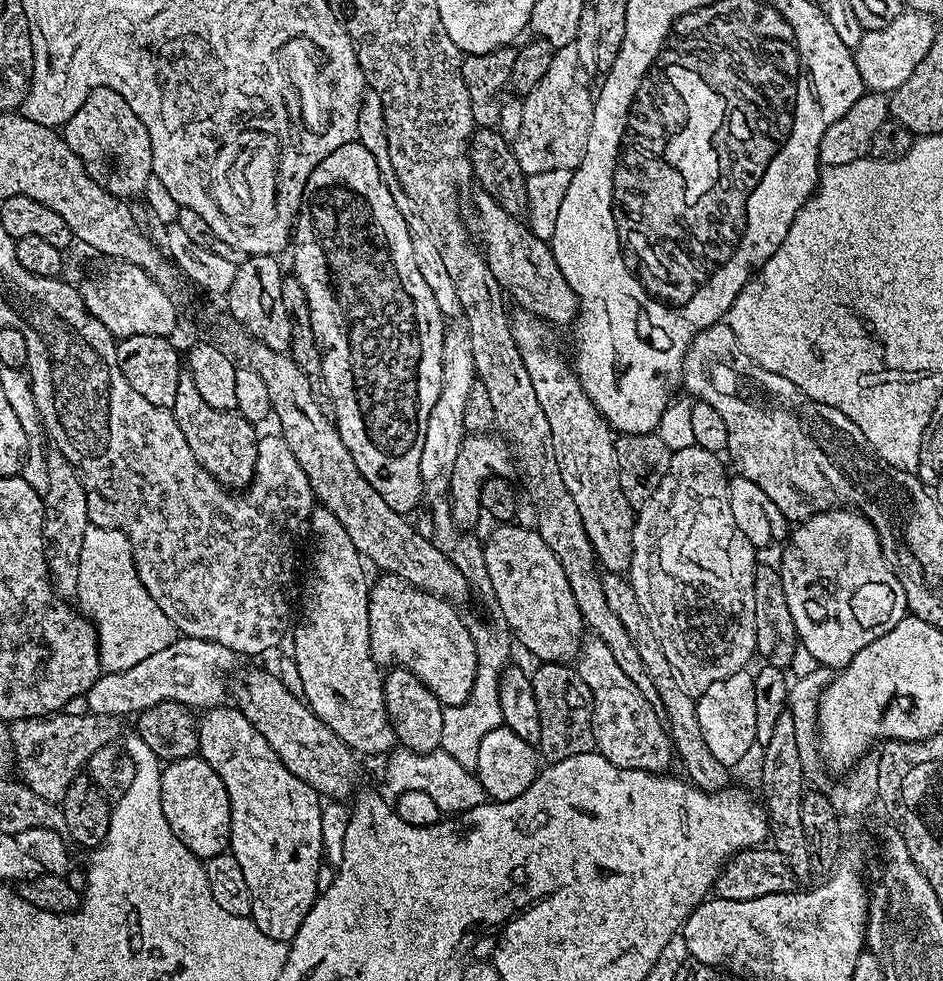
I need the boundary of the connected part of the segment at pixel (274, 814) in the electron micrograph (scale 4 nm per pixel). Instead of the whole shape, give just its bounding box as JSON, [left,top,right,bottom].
[199,706,325,942]

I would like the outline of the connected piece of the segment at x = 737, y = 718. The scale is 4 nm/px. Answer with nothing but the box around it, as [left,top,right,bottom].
[698,670,756,766]

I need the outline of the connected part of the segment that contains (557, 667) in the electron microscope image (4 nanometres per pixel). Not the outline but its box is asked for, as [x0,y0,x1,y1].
[531,664,596,766]

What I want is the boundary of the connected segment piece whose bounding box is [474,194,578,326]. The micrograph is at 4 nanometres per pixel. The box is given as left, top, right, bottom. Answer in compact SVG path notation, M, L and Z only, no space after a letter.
M483 194L477 197L474 232L490 266L490 274L498 278L500 287L511 299L513 296L520 303L517 305L523 311L532 312L552 326L571 325L576 319L578 301L574 290L570 290L570 282L566 282L566 278L562 278L562 270L558 270L551 243L535 236L527 223L506 214L506 210L502 210L494 198Z

